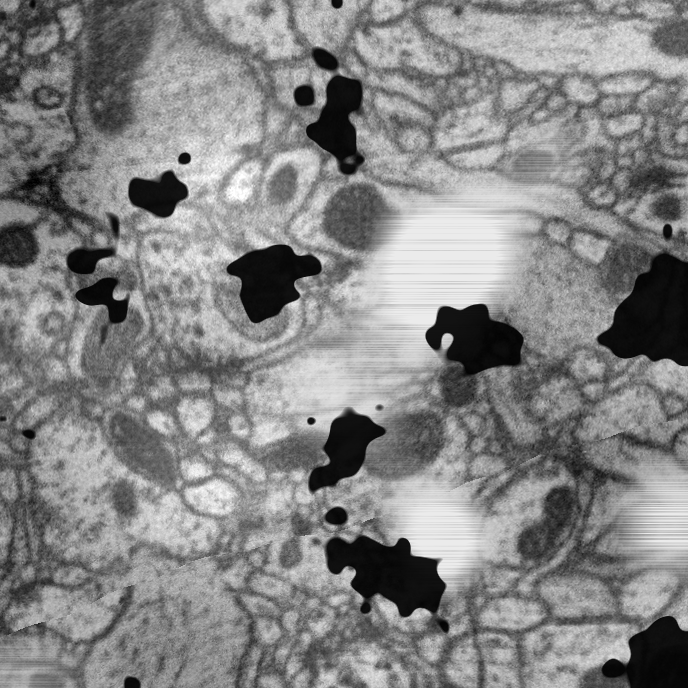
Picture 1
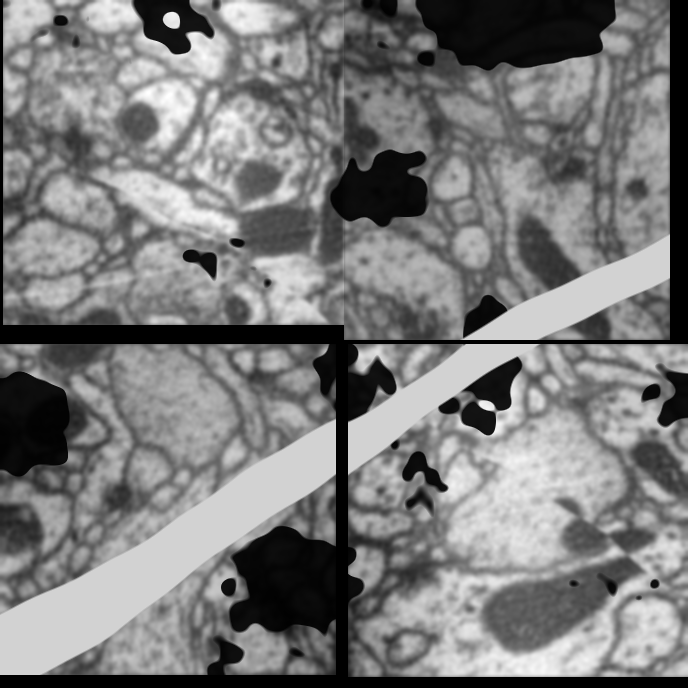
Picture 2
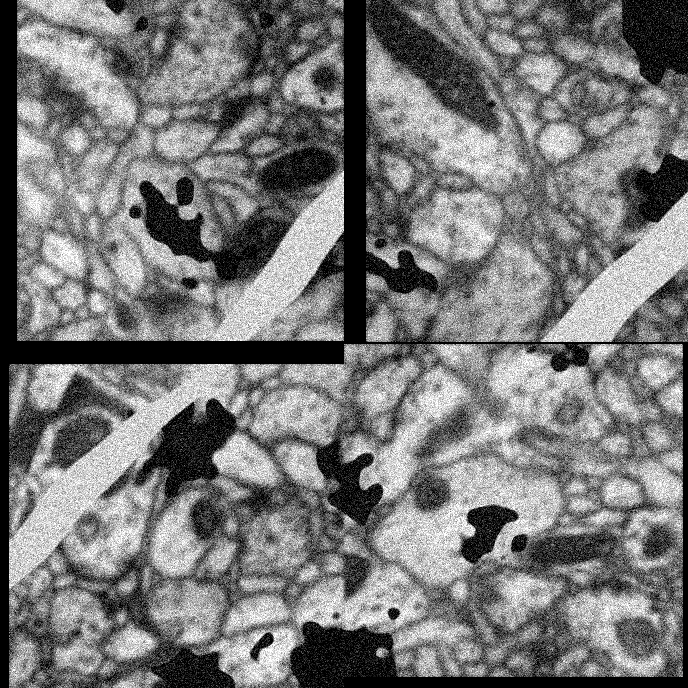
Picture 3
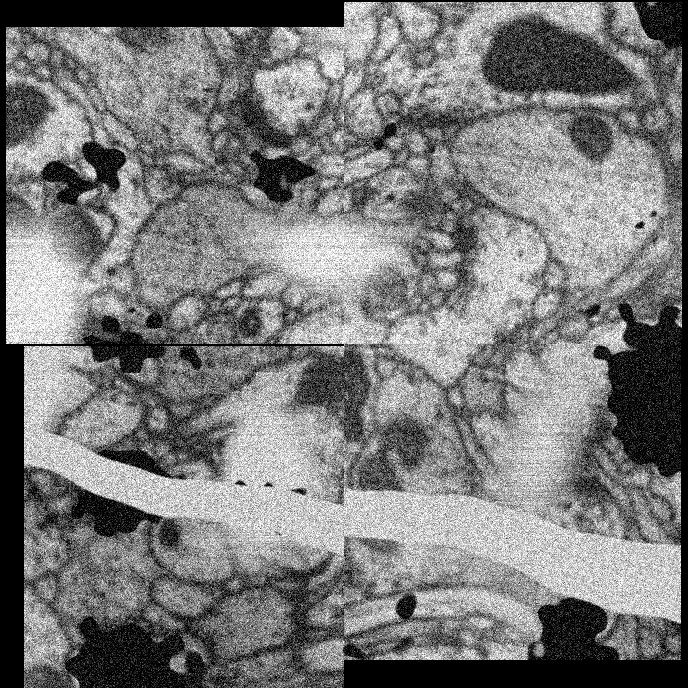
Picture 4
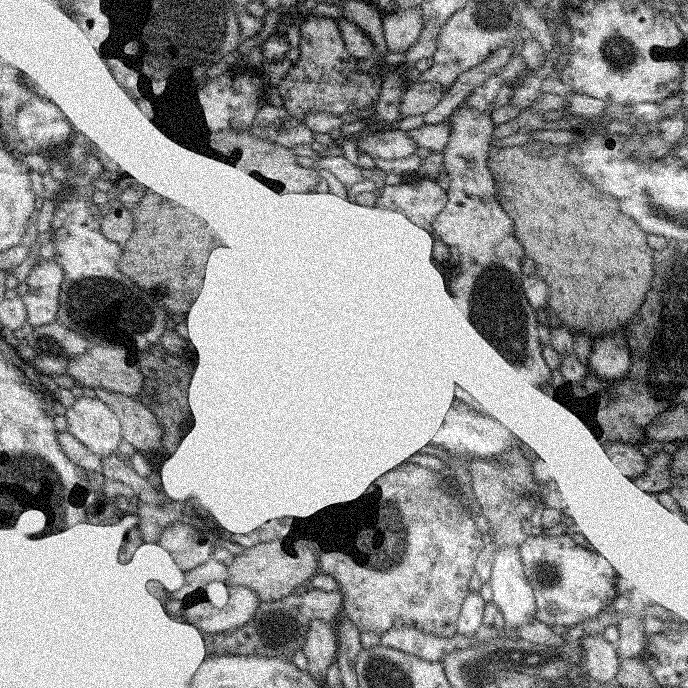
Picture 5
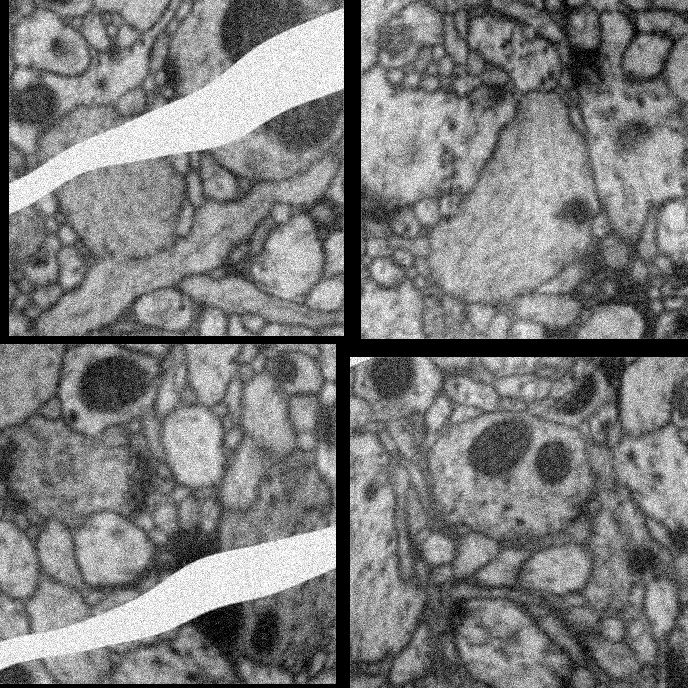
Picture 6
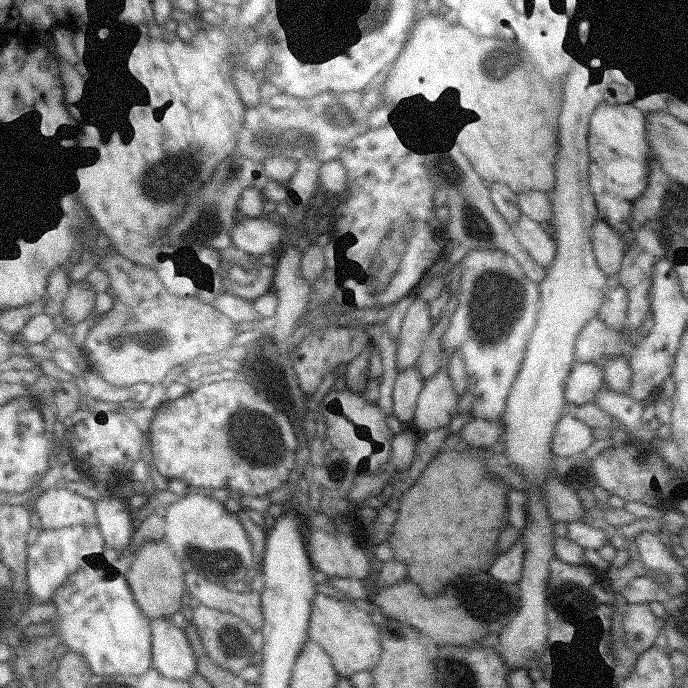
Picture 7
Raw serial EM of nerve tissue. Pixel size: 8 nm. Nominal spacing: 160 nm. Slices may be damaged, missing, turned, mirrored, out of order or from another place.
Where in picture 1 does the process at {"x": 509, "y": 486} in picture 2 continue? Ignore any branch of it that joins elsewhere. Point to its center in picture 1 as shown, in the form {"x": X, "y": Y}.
{"x": 174, "y": 136}

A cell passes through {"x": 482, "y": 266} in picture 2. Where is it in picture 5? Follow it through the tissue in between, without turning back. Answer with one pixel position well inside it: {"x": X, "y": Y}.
{"x": 624, "y": 460}

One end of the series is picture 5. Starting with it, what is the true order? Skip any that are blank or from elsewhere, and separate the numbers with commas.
5, 6, 4, 2, 3, 7, 1

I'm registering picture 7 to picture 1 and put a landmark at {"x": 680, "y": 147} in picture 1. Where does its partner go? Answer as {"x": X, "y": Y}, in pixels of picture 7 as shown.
{"x": 645, "y": 592}

